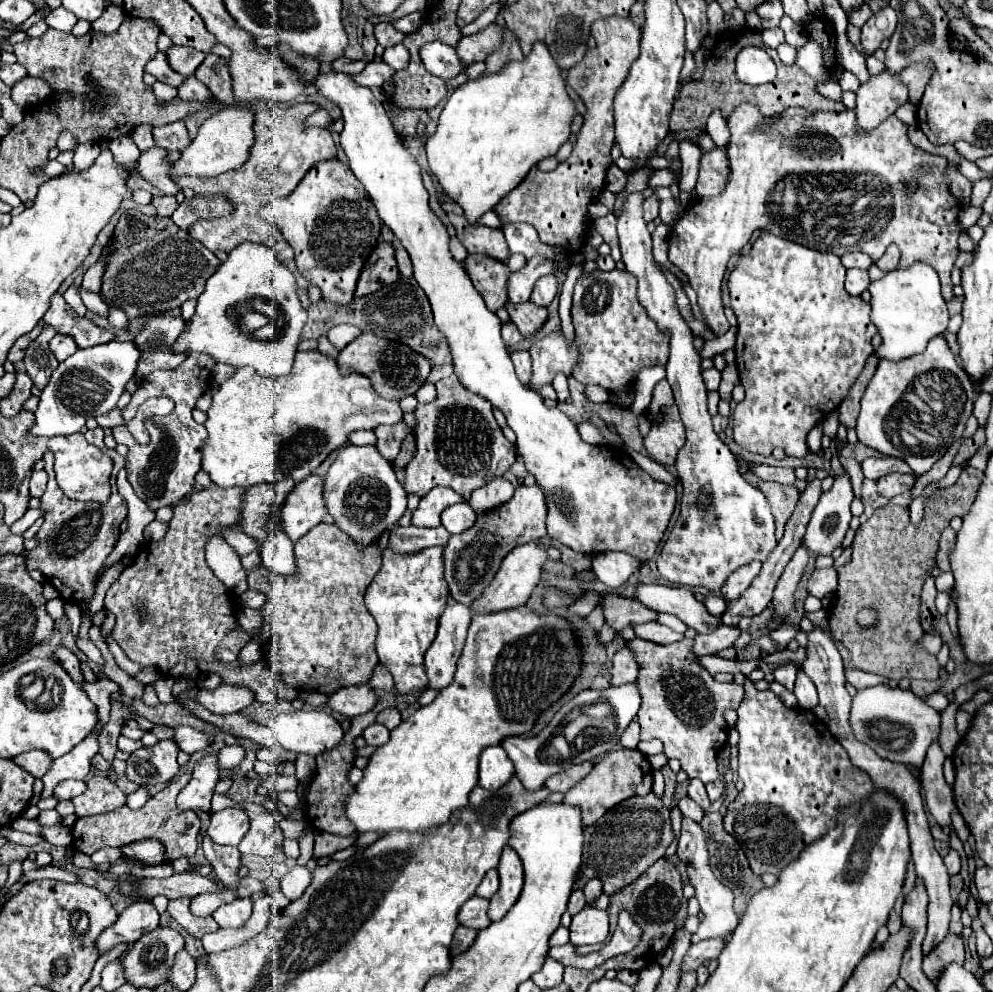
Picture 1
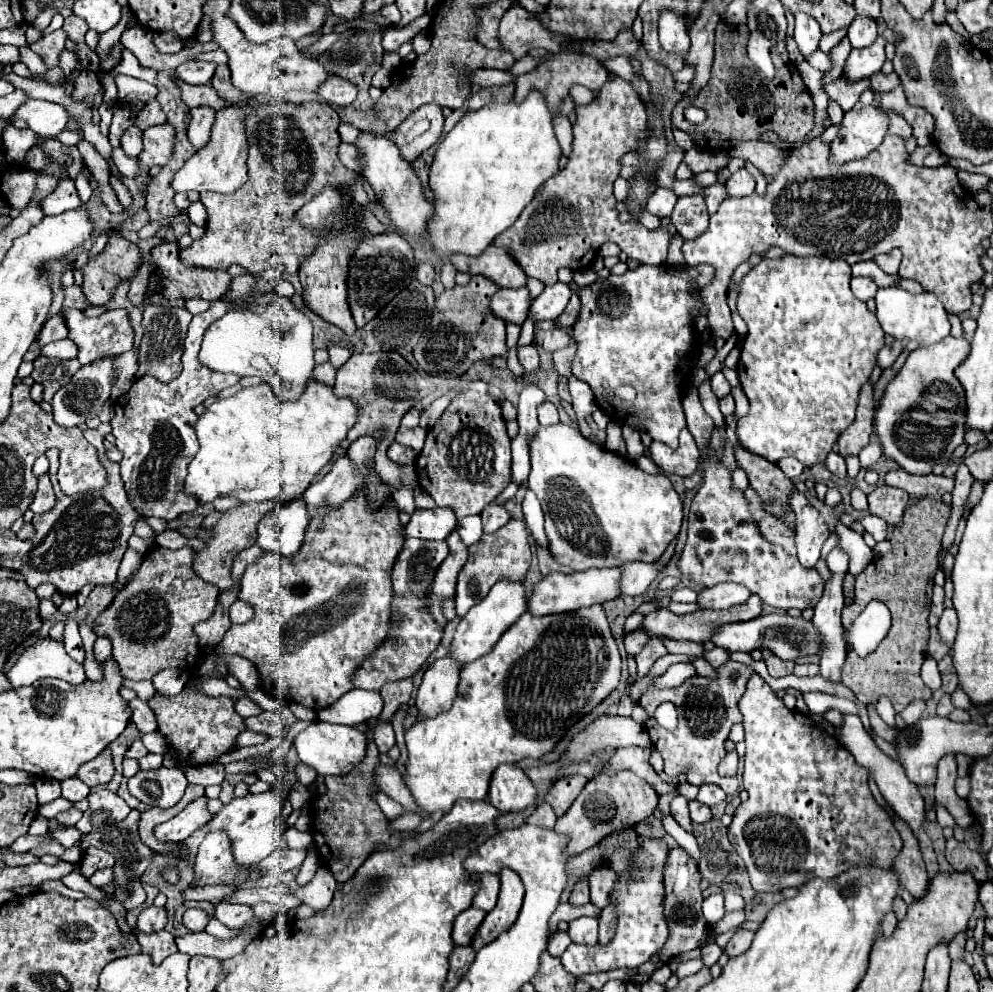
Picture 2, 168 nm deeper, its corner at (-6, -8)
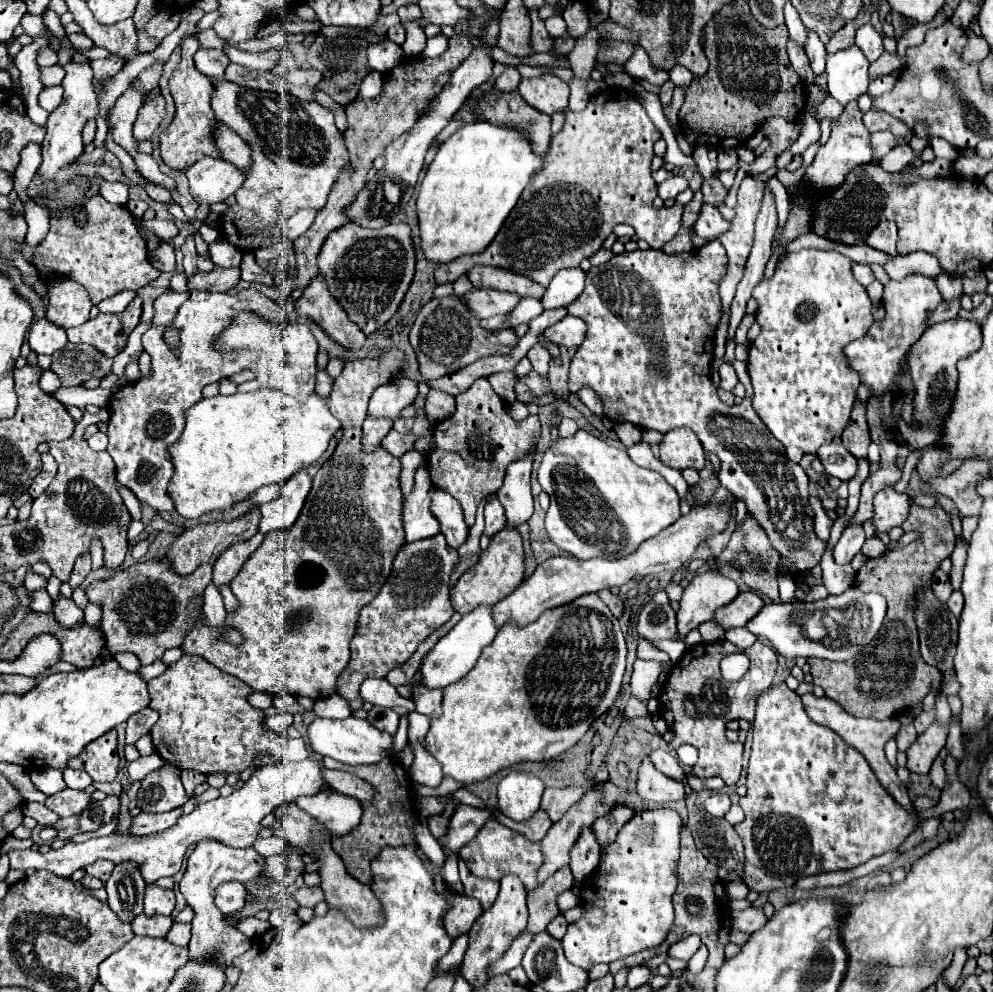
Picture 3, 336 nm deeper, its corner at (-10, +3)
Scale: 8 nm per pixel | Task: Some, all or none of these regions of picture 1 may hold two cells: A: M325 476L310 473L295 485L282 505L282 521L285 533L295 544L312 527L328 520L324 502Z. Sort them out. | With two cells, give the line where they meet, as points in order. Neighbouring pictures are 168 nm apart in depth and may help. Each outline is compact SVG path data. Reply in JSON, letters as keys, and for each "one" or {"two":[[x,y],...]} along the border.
{"A":"one"}

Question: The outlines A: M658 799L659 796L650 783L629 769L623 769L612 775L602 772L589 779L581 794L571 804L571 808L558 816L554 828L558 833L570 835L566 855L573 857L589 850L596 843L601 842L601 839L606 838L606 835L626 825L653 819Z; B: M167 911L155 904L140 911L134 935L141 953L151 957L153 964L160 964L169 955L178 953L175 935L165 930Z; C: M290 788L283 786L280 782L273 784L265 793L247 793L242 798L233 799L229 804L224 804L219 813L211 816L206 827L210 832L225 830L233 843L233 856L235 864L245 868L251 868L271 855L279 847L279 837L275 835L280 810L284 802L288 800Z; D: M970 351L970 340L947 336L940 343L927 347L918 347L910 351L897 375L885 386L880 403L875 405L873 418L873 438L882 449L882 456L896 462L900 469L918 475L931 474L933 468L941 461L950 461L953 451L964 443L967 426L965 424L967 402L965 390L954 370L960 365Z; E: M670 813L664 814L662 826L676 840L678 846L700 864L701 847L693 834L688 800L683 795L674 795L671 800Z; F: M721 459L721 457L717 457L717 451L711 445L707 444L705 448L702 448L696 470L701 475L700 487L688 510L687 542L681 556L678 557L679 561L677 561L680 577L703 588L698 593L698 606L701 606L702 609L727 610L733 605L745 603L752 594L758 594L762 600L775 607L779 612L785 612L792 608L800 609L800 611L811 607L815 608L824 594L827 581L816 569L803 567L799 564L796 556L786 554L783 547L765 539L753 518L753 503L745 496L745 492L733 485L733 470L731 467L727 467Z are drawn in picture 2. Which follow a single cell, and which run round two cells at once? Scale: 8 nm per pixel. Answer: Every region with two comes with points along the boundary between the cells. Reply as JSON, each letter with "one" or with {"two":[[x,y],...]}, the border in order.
{"A":"one","B":{"two":[[164,928],[148,934],[135,929]]},"C":"one","D":"one","E":{"two":[[670,813],[683,828],[692,834]]},"F":{"two":[[703,588],[714,586],[719,582],[731,581],[739,582],[752,593]]}}

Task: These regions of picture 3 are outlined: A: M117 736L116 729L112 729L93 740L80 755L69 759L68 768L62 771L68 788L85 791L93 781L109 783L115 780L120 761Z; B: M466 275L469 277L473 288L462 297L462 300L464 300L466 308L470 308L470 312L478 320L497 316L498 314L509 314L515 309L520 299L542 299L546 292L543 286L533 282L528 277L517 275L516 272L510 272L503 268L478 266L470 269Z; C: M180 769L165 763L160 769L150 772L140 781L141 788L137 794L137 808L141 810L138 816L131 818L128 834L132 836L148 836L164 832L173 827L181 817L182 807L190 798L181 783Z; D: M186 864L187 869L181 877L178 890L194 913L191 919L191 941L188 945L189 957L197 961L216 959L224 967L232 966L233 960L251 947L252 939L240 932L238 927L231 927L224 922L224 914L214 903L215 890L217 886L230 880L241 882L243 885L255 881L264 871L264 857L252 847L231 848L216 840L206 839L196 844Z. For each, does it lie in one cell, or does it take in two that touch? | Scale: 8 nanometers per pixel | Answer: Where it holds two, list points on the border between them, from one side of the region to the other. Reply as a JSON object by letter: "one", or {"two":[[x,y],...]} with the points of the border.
{"A":{"two":[[68,767],[83,769],[94,780]]},"B":{"two":[[473,288],[510,291],[520,298]]},"C":{"two":[[181,808],[176,807],[161,813],[142,813]]},"D":"one"}

